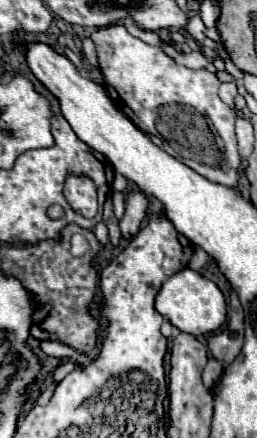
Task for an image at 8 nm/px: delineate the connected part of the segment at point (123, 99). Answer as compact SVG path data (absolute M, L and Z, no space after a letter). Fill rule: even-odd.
M108 25L96 29L92 35L96 45L96 55L100 63L100 73L104 77L104 87L114 105L144 133L162 137L162 149L178 159L180 163L188 165L208 181L236 187L238 185L238 149L236 149L236 135L234 135L234 113L232 109L222 103L218 97L220 81L214 73L206 69L188 69L178 65L170 55L164 53L162 47L146 45L144 41L132 37L124 25Z

